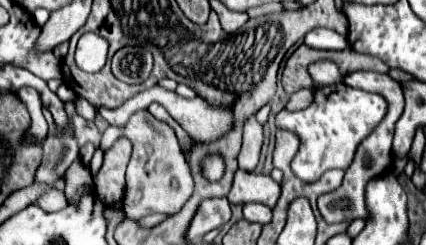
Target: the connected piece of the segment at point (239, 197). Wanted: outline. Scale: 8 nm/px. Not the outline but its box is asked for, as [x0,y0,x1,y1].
[228,169,280,207]

